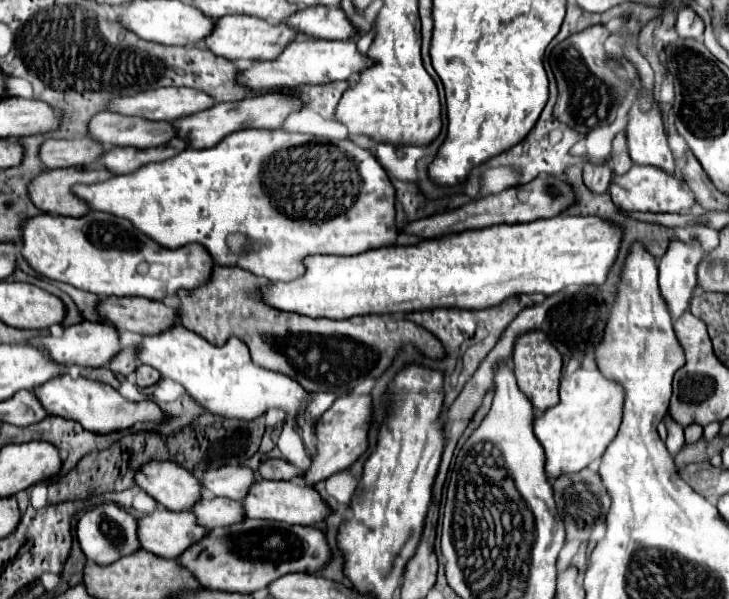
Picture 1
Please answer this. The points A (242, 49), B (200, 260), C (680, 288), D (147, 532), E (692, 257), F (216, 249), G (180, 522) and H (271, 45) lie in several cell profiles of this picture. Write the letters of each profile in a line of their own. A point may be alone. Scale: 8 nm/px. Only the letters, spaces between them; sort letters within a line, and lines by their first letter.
A H
B
C E
D G
F

